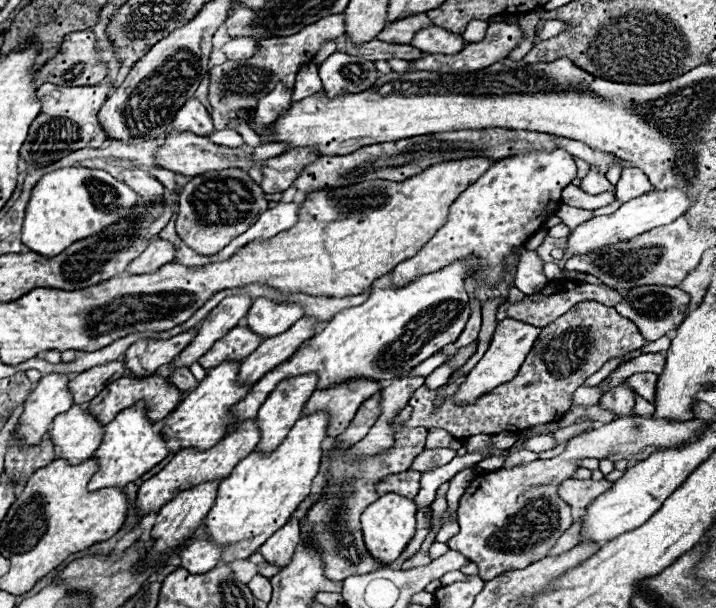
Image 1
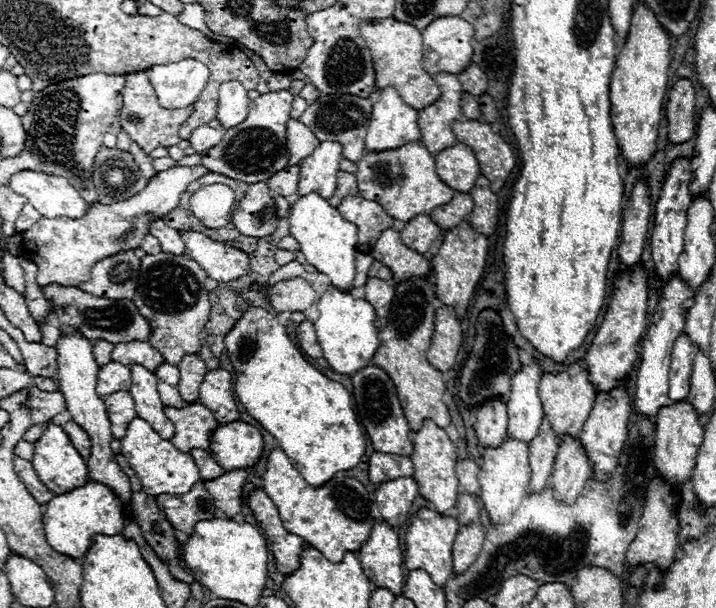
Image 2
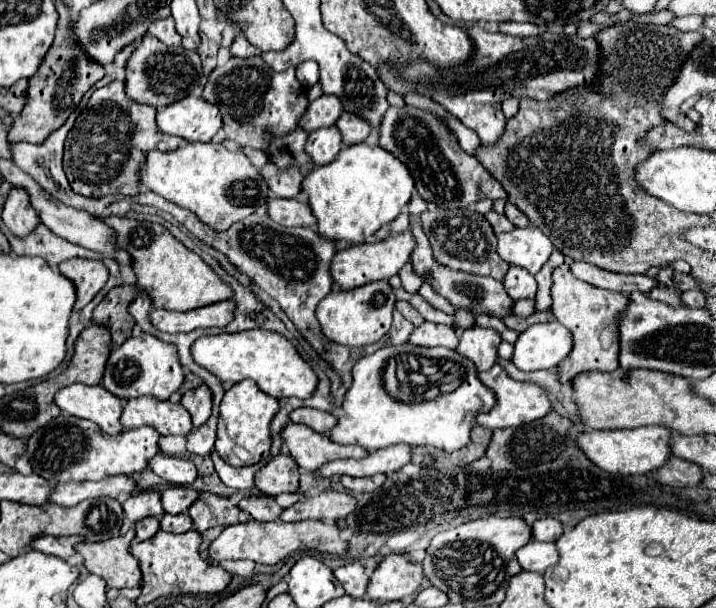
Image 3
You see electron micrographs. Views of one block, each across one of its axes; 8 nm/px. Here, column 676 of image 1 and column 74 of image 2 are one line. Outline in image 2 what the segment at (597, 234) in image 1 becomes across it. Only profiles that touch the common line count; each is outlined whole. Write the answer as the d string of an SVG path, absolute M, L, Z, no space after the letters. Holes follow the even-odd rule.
M22 170L10 178L8 186L20 196L26 196L28 204L32 204L46 218L82 218L86 214L86 202L62 176Z

